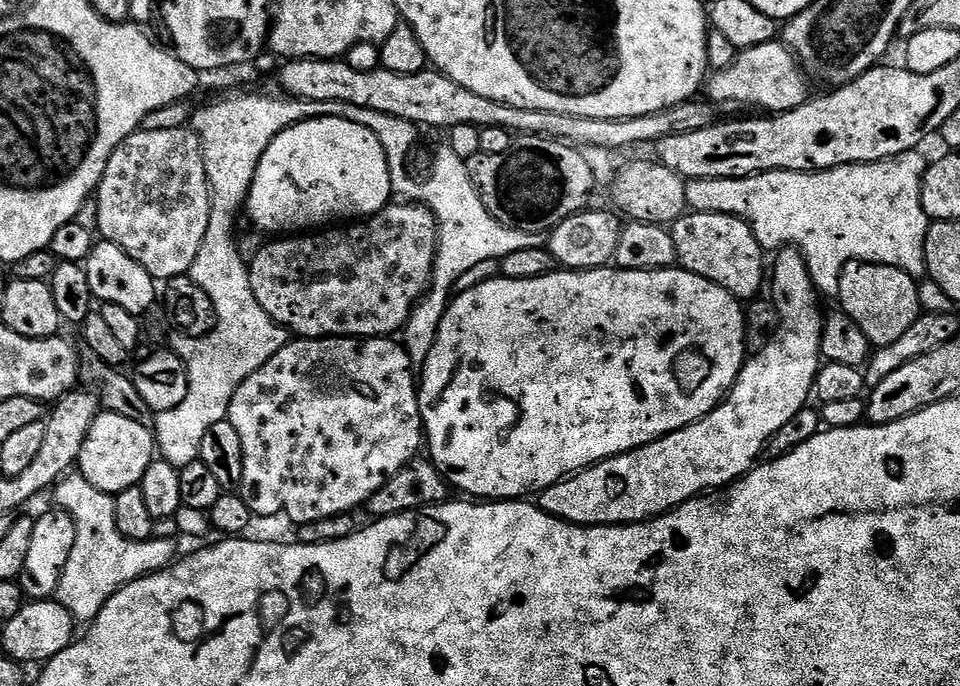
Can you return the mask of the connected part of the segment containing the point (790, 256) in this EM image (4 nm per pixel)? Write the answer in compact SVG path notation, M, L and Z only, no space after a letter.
M785 246L775 253L776 265L770 268L770 288L772 284L772 293L770 299L772 304L778 310L778 318L780 325L774 334L774 338L765 348L759 349L755 354L749 355L744 362L744 369L738 374L736 381L732 383L732 388L728 391L728 395L720 401L720 405L710 414L706 414L698 422L694 422L685 428L679 428L677 432L670 433L669 436L661 436L658 440L652 440L646 446L636 448L632 452L623 452L620 456L612 456L609 460L601 460L599 464L591 464L589 468L583 468L581 472L577 472L565 479L558 481L557 484L551 484L549 488L539 493L538 503L540 509L549 512L552 516L556 516L559 520L569 520L571 524L641 524L643 520L651 520L654 516L663 516L664 513L672 511L679 504L693 499L701 494L711 493L713 490L723 490L728 485L733 484L735 480L745 476L747 472L751 472L754 465L761 459L762 453L768 447L769 438L779 430L784 423L790 422L790 418L794 418L794 414L798 414L798 410L802 410L809 403L810 397L813 395L816 386L816 375L820 372L822 357L820 355L820 347L822 346L822 334L824 333L825 313L820 313L821 297L816 291L816 284L810 278L810 270L804 261L804 255L800 253L800 249L791 246Z

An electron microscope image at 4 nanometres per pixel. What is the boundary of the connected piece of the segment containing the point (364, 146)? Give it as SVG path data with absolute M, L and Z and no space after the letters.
M318 116L315 120L304 120L300 124L290 126L282 130L266 146L266 150L260 159L258 170L252 179L252 185L248 191L246 209L248 216L252 219L251 227L261 233L276 232L272 234L304 234L309 230L320 230L325 226L335 225L337 222L360 222L365 218L378 214L393 199L394 189L392 187L392 171L386 158L386 150L382 150L382 142L366 126L358 126L358 122L350 122L344 116Z

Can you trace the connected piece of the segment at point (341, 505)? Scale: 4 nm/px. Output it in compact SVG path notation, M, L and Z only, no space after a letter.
M334 336L310 340L307 338L292 338L266 366L262 366L246 382L238 386L234 398L228 407L228 421L238 430L238 438L242 438L242 482L238 494L250 506L253 517L284 516L293 520L293 525L299 526L306 522L314 522L318 518L330 518L343 512L352 512L356 507L367 505L368 500L402 466L411 460L417 459L422 441L425 439L424 423L420 417L420 394L418 391L418 376L414 371L410 358L406 354L403 343L392 338L349 338L347 336Z

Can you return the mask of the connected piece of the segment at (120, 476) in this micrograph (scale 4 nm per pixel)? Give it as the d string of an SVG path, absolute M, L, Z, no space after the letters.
M101 411L86 434L86 442L82 442L78 472L90 486L115 494L137 487L157 452L154 432L149 425L134 422L134 418L122 418L122 414Z

